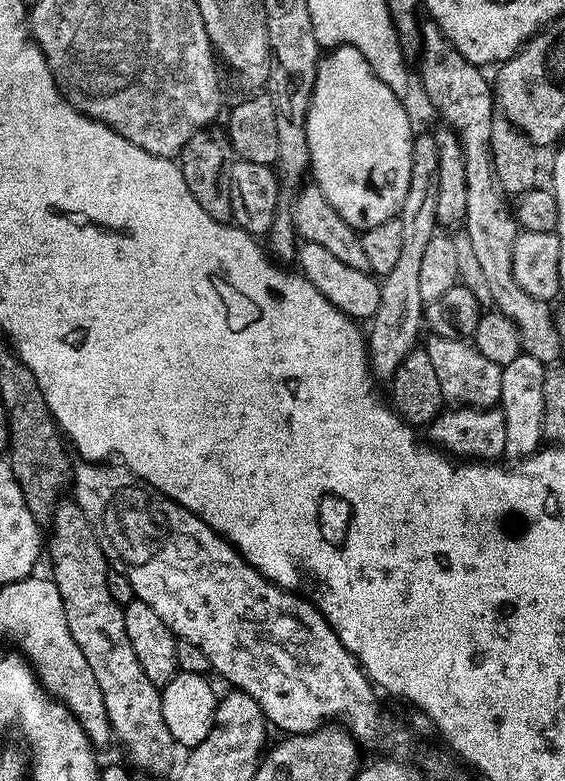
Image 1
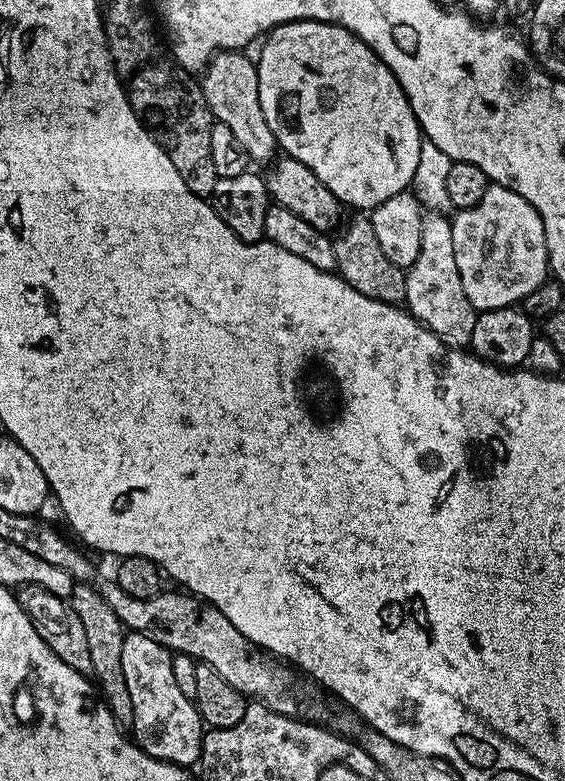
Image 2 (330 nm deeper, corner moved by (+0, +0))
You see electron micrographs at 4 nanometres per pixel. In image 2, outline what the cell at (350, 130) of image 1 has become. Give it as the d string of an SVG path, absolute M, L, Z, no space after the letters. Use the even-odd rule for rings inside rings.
M291 20L289 24L280 24L267 33L264 42L264 49L261 50L260 60L258 59L256 64L258 98L262 102L262 114L266 114L270 130L274 130L277 145L287 155L302 162L302 166L310 166L310 170L324 183L326 190L330 190L330 194L338 197L341 205L348 207L349 204L350 207L356 208L352 210L371 210L386 202L386 198L394 198L394 194L409 191L414 172L418 167L422 133L414 110L410 110L410 102L392 71L354 33L347 32L345 28L339 28L336 24L324 24L320 20Z

